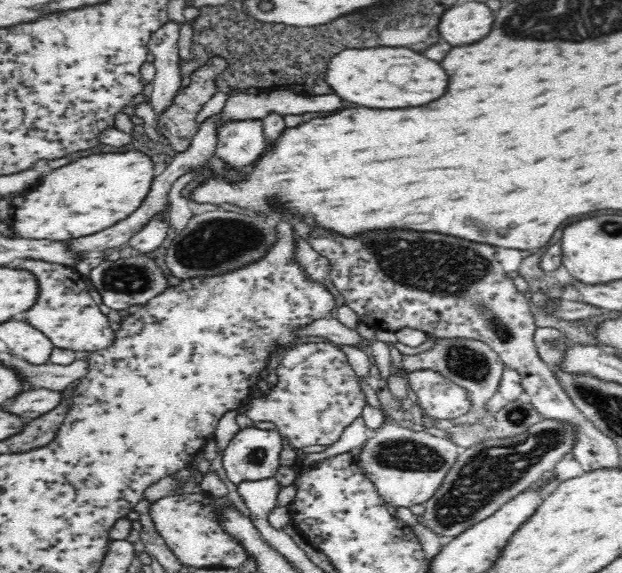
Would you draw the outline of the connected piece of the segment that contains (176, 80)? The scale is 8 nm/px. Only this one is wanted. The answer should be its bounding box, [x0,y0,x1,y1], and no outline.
[149,22,183,116]

